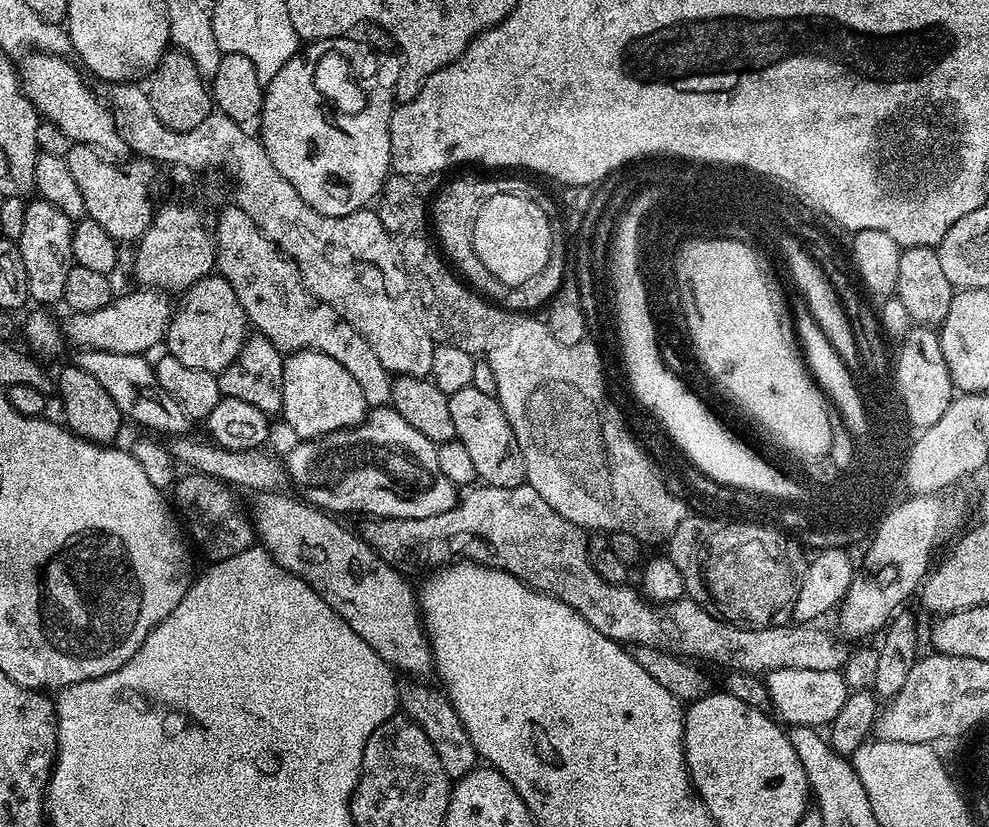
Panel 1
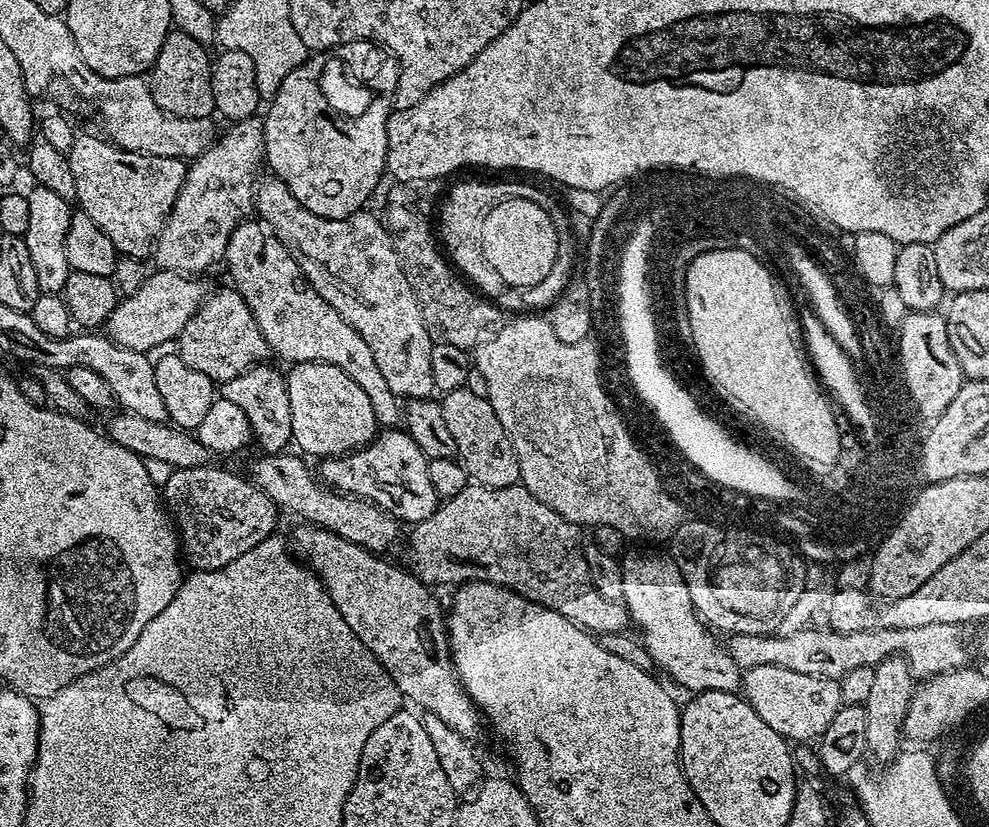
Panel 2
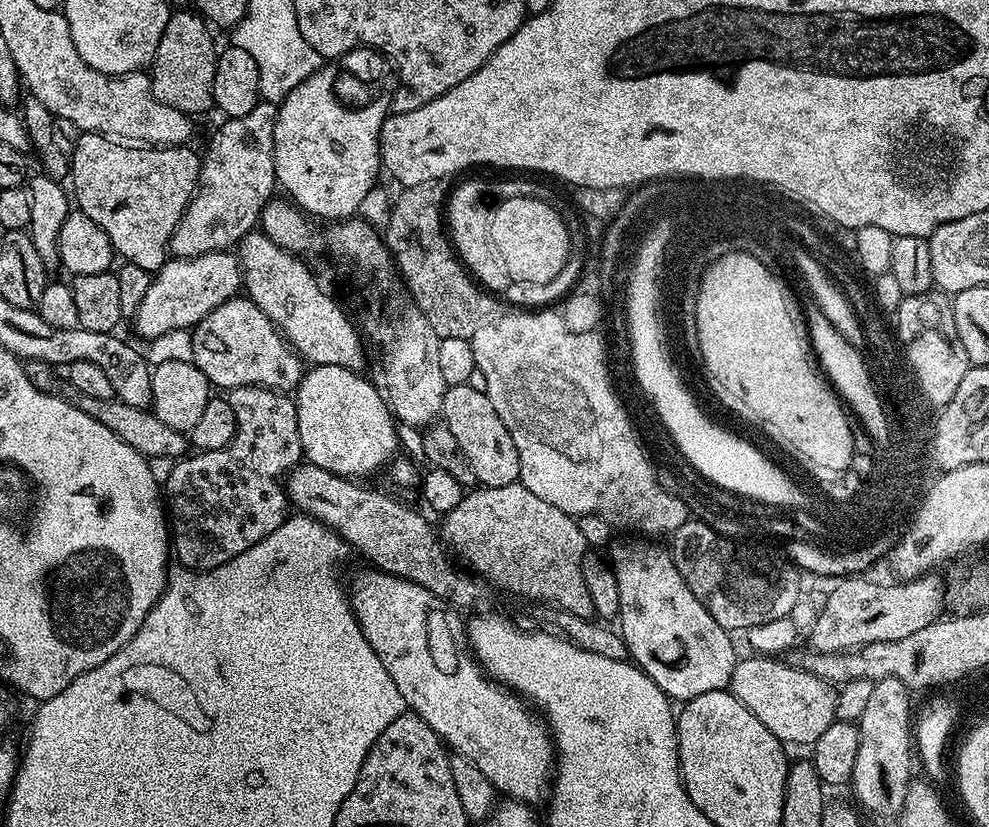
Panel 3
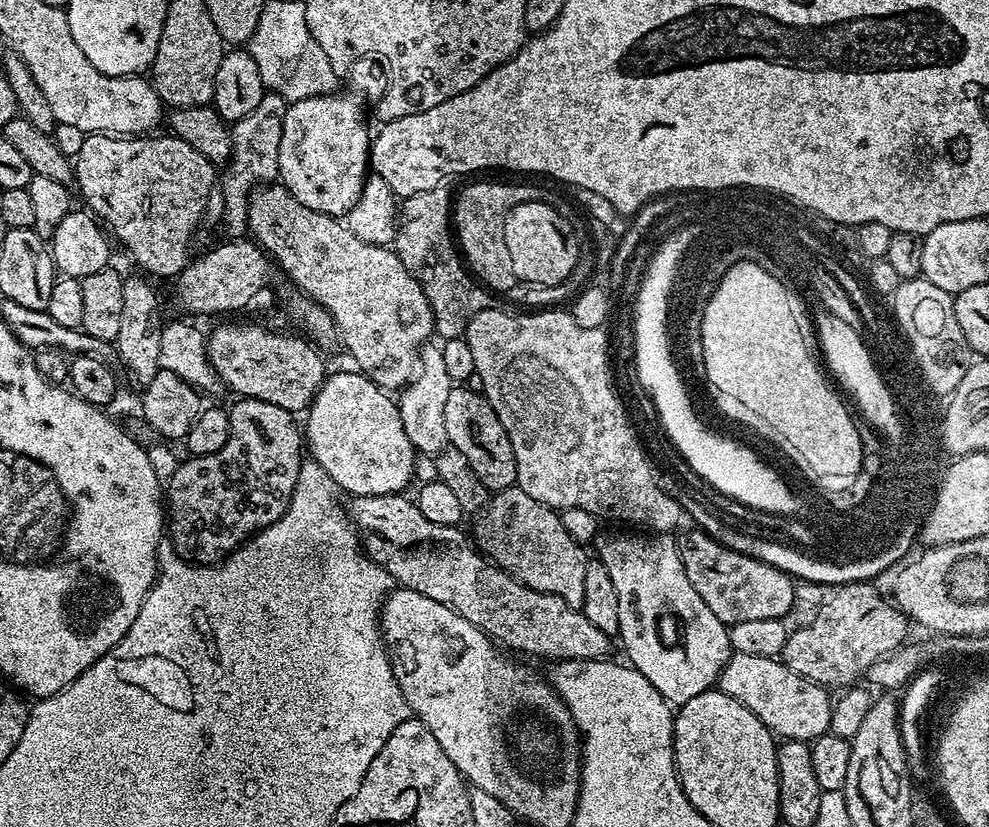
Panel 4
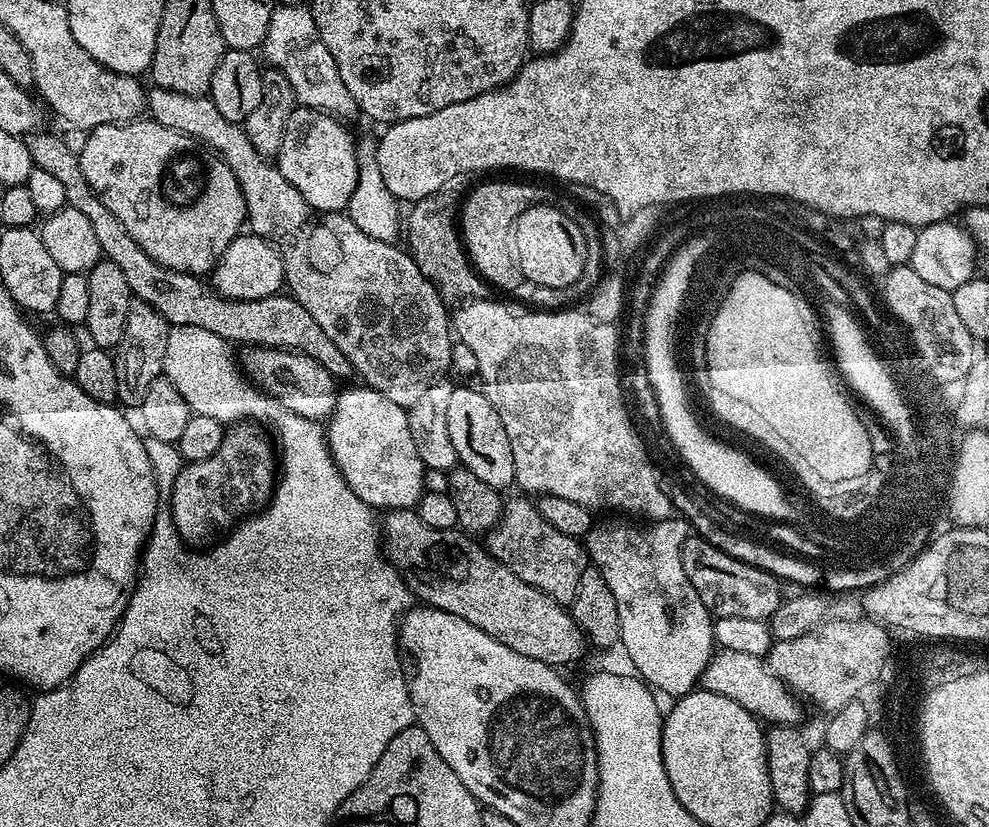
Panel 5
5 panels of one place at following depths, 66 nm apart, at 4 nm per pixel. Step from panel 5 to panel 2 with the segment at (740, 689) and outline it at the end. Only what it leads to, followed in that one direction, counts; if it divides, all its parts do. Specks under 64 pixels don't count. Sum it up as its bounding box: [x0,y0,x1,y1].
[742,666,842,742]

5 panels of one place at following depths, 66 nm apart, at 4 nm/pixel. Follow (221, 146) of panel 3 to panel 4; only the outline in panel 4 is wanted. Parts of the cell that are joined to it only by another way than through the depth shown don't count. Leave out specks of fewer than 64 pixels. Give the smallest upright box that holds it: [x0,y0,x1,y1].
[218,91,289,238]

